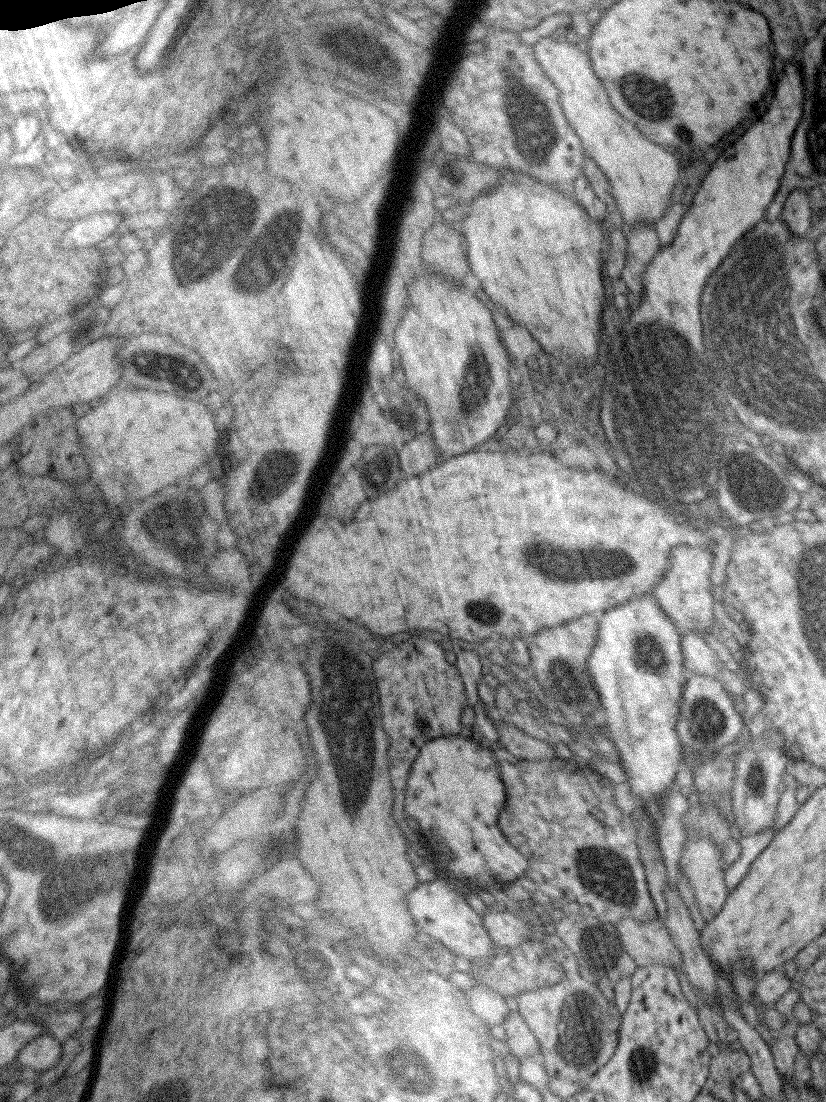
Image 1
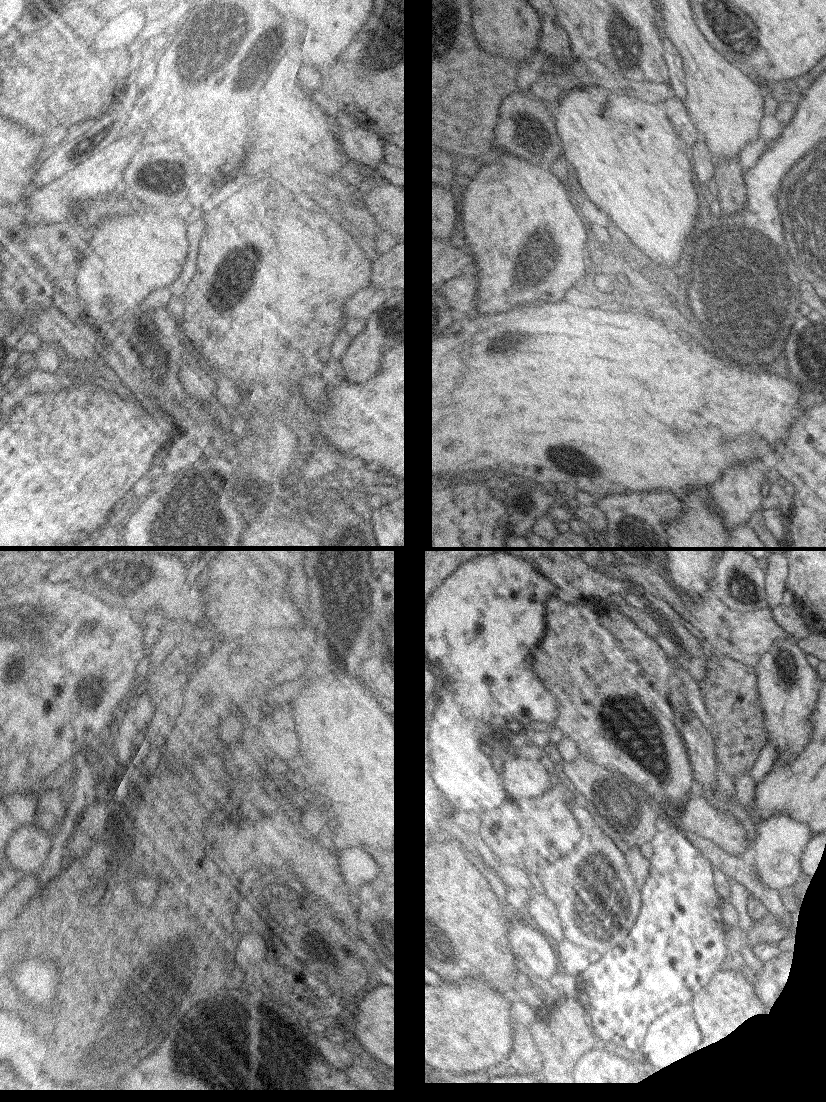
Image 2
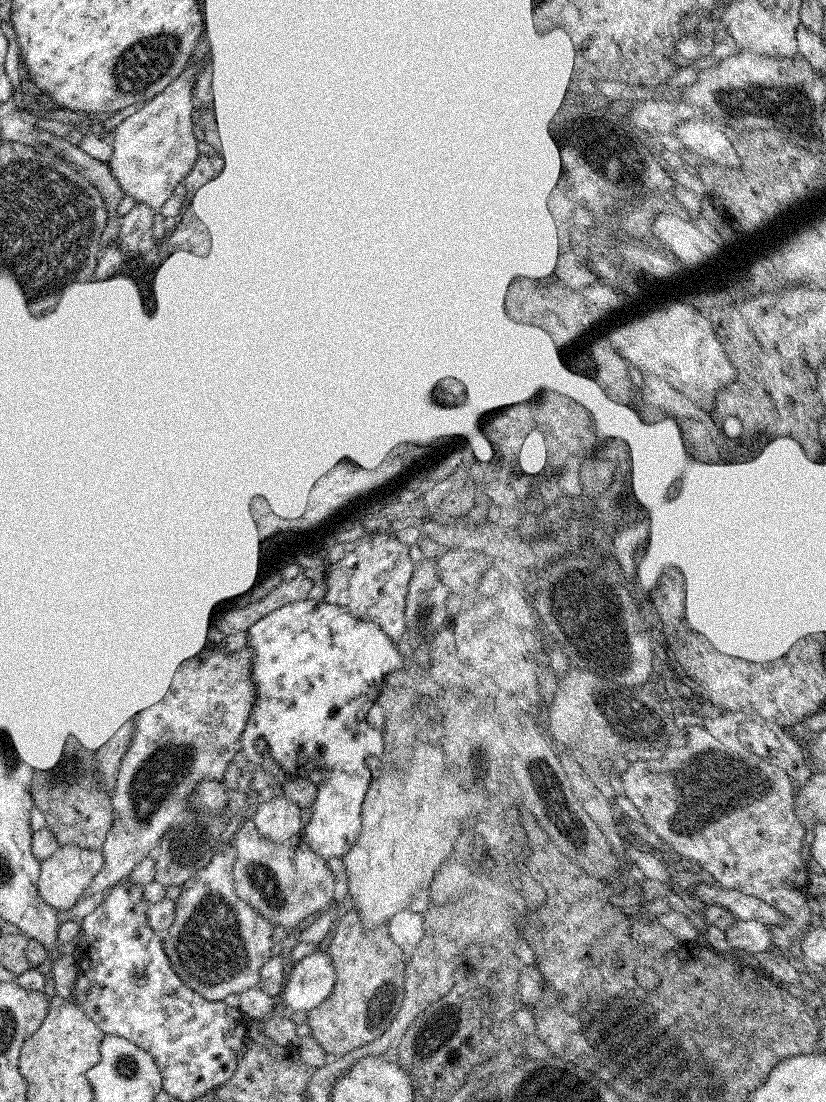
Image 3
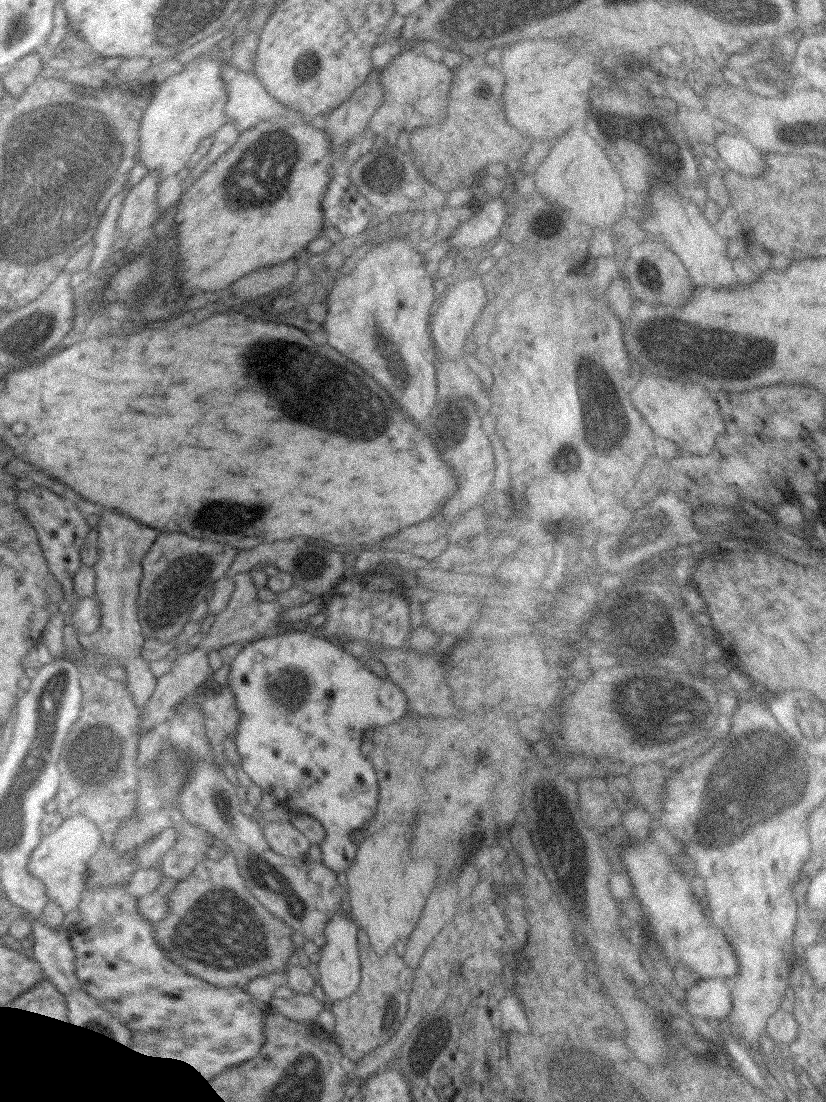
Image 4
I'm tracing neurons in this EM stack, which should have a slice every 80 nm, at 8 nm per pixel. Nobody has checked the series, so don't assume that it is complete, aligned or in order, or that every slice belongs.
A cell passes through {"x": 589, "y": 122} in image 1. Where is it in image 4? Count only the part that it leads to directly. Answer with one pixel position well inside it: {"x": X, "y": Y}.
{"x": 187, "y": 109}

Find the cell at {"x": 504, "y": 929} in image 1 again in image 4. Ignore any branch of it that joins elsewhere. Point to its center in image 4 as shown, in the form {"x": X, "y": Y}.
{"x": 286, "y": 839}

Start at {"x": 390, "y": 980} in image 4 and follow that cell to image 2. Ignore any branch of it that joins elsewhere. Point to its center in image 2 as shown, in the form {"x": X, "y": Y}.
{"x": 452, "y": 919}

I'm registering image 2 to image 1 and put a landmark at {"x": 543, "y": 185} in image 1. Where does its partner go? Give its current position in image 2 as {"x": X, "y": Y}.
{"x": 633, "y": 78}

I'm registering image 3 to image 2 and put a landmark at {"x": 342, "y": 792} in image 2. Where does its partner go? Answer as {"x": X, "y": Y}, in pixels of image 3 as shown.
{"x": 419, "y": 842}

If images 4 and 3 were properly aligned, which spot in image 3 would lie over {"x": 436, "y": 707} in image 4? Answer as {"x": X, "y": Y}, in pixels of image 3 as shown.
{"x": 442, "y": 666}

